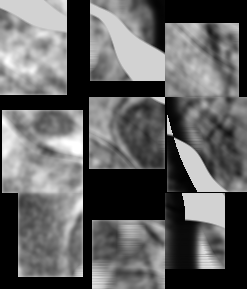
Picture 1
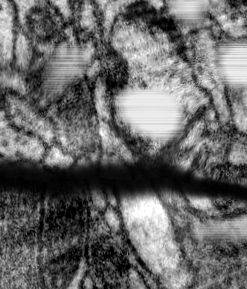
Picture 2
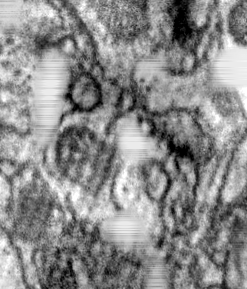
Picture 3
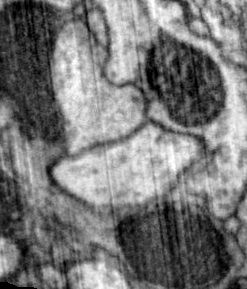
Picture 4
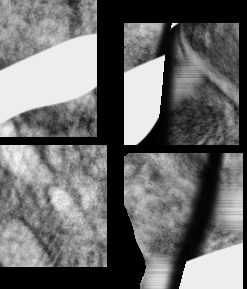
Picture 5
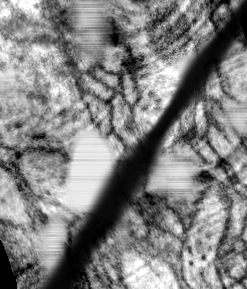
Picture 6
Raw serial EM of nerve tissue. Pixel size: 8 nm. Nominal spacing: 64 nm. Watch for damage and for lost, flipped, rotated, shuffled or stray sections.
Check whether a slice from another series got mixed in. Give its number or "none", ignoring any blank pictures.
4

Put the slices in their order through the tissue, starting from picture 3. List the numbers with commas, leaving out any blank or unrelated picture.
3, 6, 1, 5, 2

